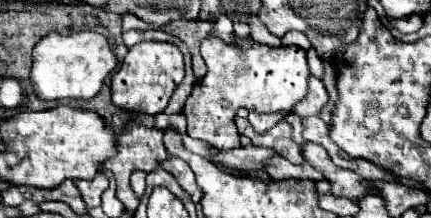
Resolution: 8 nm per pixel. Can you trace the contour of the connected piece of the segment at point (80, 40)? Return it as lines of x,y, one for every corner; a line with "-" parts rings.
80,30
68,36
50,32
34,46
32,86
42,100
56,98
92,98
100,92
104,78
112,74
118,60
104,34
94,30

